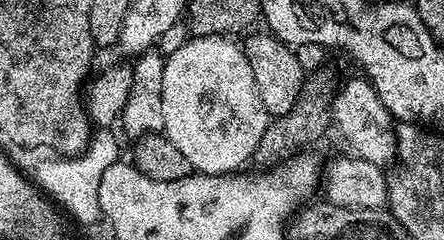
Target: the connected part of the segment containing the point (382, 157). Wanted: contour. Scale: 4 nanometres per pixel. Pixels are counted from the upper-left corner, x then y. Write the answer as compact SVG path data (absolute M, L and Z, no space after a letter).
M357 77L348 79L345 83L343 80L339 84L338 90L332 96L330 119L334 127L340 130L345 145L352 150L349 152L355 158L365 159L385 169L391 168L397 162L396 123L367 79Z

